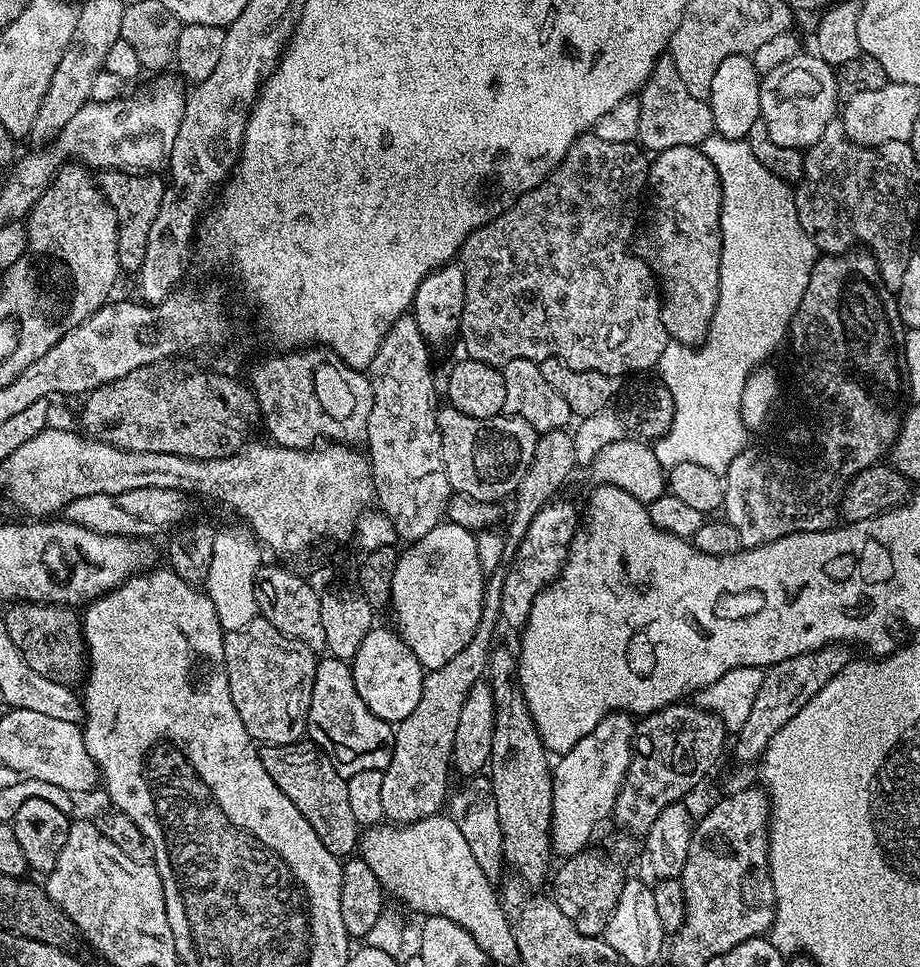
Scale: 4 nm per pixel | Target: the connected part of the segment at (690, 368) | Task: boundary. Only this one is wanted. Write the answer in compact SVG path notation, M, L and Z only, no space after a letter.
M713 134L704 141L702 151L710 158L710 162L716 168L716 173L720 176L720 233L722 234L722 258L720 259L720 293L718 294L718 306L714 310L714 318L708 327L708 337L703 344L695 348L687 344L678 344L670 342L666 346L666 350L662 354L658 365L658 373L664 379L663 387L672 396L673 412L670 415L670 423L667 432L655 441L654 451L658 462L666 470L671 470L682 462L698 462L700 466L706 466L709 470L714 470L724 474L730 465L734 462L734 458L740 452L745 451L744 435L746 429L744 419L740 413L740 403L742 402L742 390L746 386L748 377L752 375L757 366L763 365L769 359L773 349L773 343L785 339L787 332L787 323L792 315L798 310L798 306L802 302L802 294L806 294L806 286L810 282L810 274L812 267L815 266L818 259L818 249L812 241L811 236L804 230L804 225L800 222L800 214L794 199L794 192L789 185L778 179L774 174L770 174L770 170L766 170L766 166L762 166L762 162L758 162L758 158L754 154L754 150L748 144L747 139L731 140L719 134Z

